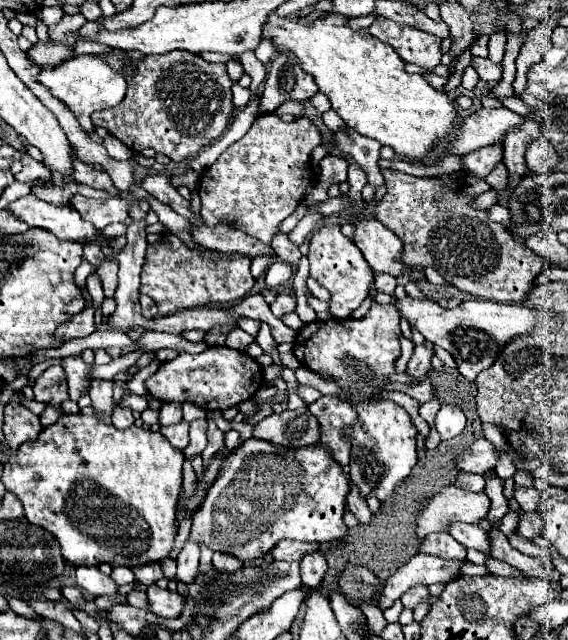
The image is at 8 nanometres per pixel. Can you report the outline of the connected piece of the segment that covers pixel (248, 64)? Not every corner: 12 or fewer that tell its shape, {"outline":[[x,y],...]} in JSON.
{"outline":[[254,52],[239,56],[245,72],[251,77],[255,93],[266,77],[265,66]]}

